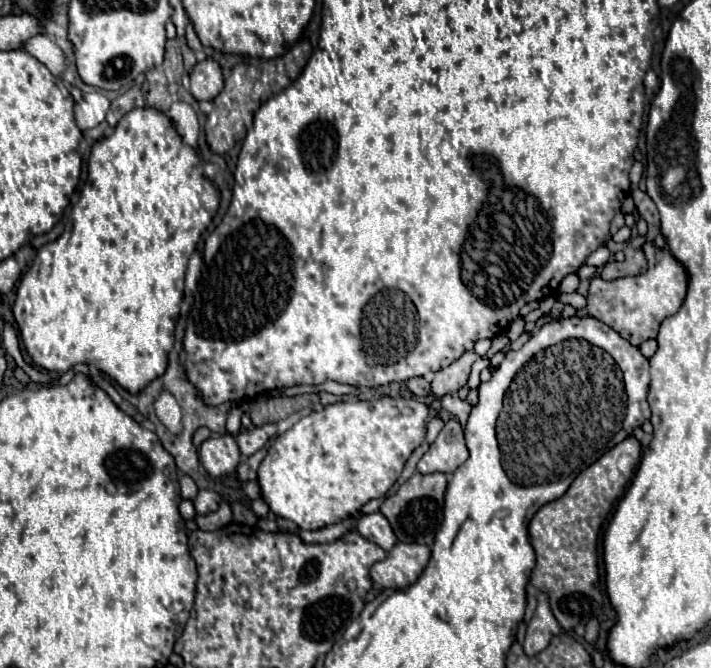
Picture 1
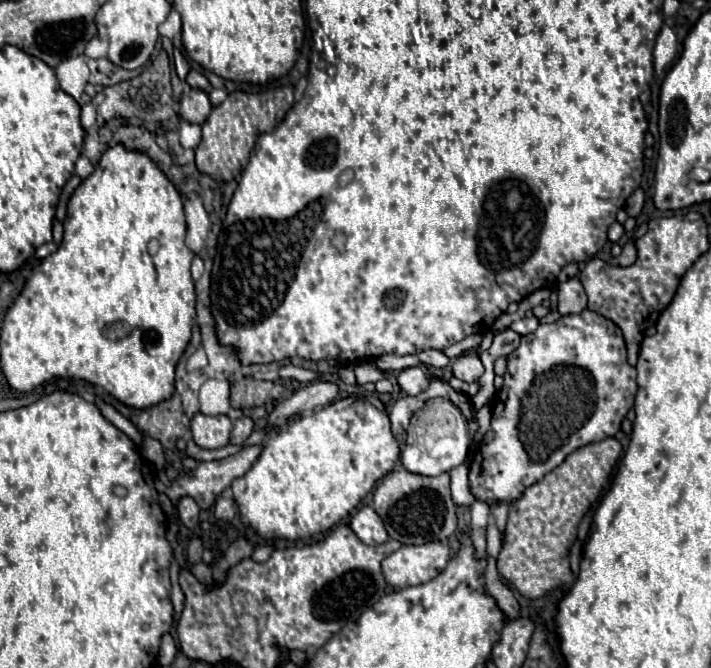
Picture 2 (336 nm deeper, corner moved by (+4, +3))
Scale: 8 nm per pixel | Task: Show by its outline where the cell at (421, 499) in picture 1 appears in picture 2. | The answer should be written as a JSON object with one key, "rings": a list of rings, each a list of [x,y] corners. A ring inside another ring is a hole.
{"rings":[[[403,468],[393,470],[377,486],[373,494],[373,510],[385,522],[389,538],[401,544],[425,544],[433,540],[447,542],[447,538],[457,530],[455,504],[449,492],[449,474],[427,478]]]}

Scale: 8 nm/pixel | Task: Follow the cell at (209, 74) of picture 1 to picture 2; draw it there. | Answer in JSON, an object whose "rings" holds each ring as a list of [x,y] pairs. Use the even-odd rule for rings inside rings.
{"rings":[[[191,88],[187,94],[183,94],[180,100],[179,114],[193,124],[203,124],[205,116],[209,116],[211,112],[211,102],[205,90],[199,88]]]}

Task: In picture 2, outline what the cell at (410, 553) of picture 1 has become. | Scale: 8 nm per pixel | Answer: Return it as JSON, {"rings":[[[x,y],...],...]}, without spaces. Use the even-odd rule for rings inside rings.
{"rings":[[[439,540],[421,546],[401,546],[381,562],[385,580],[393,588],[409,588],[433,580],[451,558],[449,548]]]}

